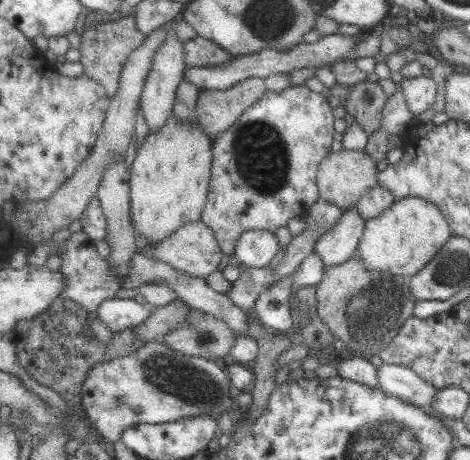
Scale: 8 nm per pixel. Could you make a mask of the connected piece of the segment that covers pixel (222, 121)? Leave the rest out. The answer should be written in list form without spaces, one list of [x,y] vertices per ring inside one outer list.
[[[249,77],[226,90],[202,90],[198,95],[196,119],[202,130],[216,140],[266,93],[265,81]]]

